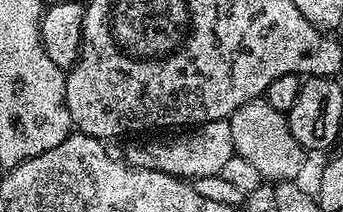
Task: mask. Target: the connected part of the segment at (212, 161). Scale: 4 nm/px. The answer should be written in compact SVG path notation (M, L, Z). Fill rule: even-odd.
M219 119L218 121L203 123L199 129L188 129L183 133L176 133L173 139L156 139L160 137L152 137L149 143L141 145L137 151L132 151L126 155L127 162L138 166L145 167L151 171L161 171L167 175L174 175L177 179L191 181L201 179L202 177L210 177L219 175L226 162L230 161L230 157L235 154L232 139L232 129L229 120Z

